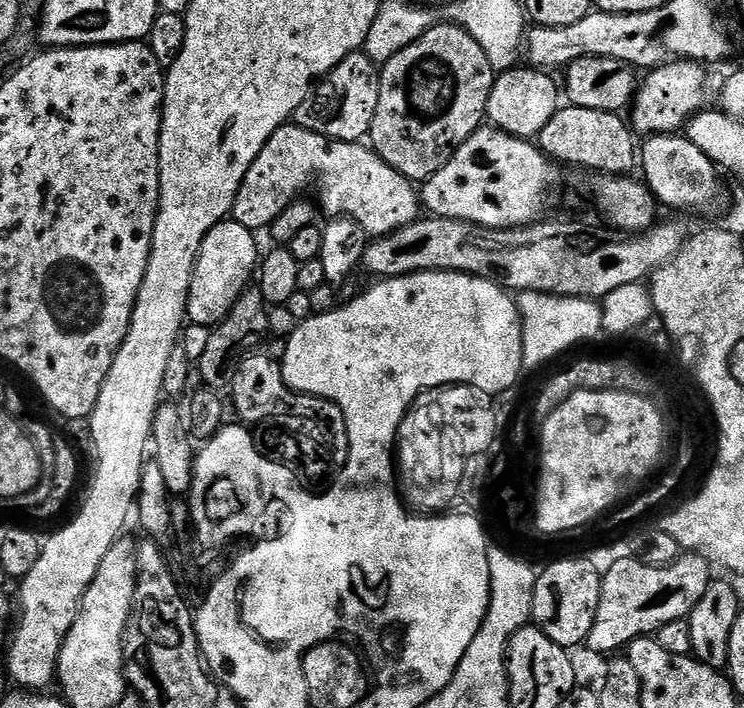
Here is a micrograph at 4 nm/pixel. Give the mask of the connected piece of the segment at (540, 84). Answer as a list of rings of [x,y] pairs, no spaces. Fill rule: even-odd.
[[[517,66],[497,75],[488,99],[487,123],[511,136],[536,138],[562,104],[562,92],[547,71],[531,66]]]

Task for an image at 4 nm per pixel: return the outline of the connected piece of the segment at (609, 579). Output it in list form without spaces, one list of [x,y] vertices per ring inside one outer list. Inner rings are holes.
[[[695,554],[681,555],[665,568],[646,566],[637,560],[612,560],[609,565],[600,582],[598,614],[594,614],[594,626],[590,626],[586,641],[586,648],[592,652],[619,653],[616,651],[620,647],[621,651],[639,636],[655,633],[666,622],[685,619],[714,579],[709,561]]]

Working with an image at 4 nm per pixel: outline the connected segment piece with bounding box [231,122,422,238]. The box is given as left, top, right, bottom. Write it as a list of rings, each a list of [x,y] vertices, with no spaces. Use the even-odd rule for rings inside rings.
[[[289,122],[270,134],[270,142],[262,146],[262,154],[258,154],[258,158],[254,158],[254,166],[246,170],[246,178],[242,178],[242,186],[238,190],[238,198],[234,198],[231,219],[253,230],[267,229],[274,218],[278,218],[278,214],[282,214],[282,210],[286,210],[286,206],[290,206],[298,194],[303,193],[300,191],[310,187],[312,183],[316,183],[316,192],[320,195],[318,204],[323,215],[325,212],[325,217],[348,217],[356,220],[372,238],[389,236],[394,230],[414,223],[422,212],[422,196],[417,185],[391,168],[367,143],[347,144],[341,140],[331,140]]]

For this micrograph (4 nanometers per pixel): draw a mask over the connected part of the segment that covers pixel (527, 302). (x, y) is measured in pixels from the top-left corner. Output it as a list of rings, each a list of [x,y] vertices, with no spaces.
[[[522,292],[515,297],[515,301],[520,309],[522,358],[525,369],[540,368],[547,360],[562,355],[567,348],[601,335],[604,323],[600,313],[601,305],[597,301],[573,296],[555,296],[545,292]]]

